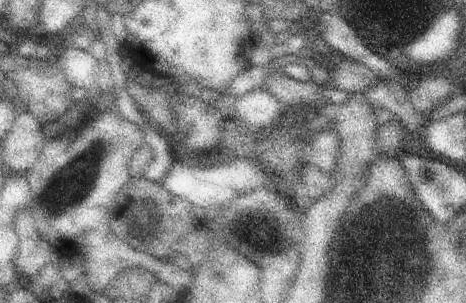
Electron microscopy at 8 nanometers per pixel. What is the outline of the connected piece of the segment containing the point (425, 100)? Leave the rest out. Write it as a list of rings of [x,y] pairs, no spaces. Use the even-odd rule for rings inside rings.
[[[442,75],[422,79],[418,85],[414,83],[414,87],[408,91],[414,111],[418,111],[420,115],[428,115],[438,105],[446,105],[446,99],[450,97],[450,87],[450,81],[446,81]]]

